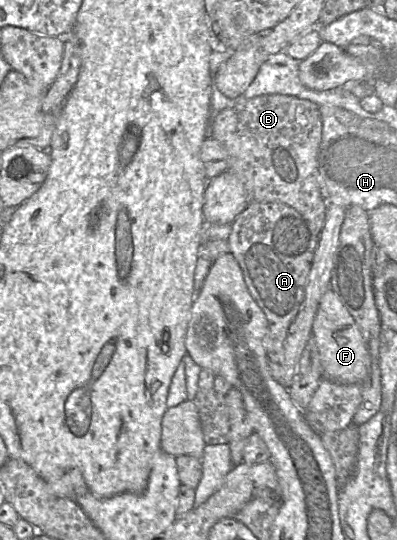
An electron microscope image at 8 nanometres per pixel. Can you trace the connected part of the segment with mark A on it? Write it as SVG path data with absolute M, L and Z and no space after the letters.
M249 201L247 206L232 221L231 232L227 238L230 253L237 260L246 283L246 286L264 312L268 327L263 338L263 347L268 359L281 364L284 359L284 343L288 329L296 317L304 299L305 285L311 270L315 249L320 234L300 212L291 206L280 202Z

